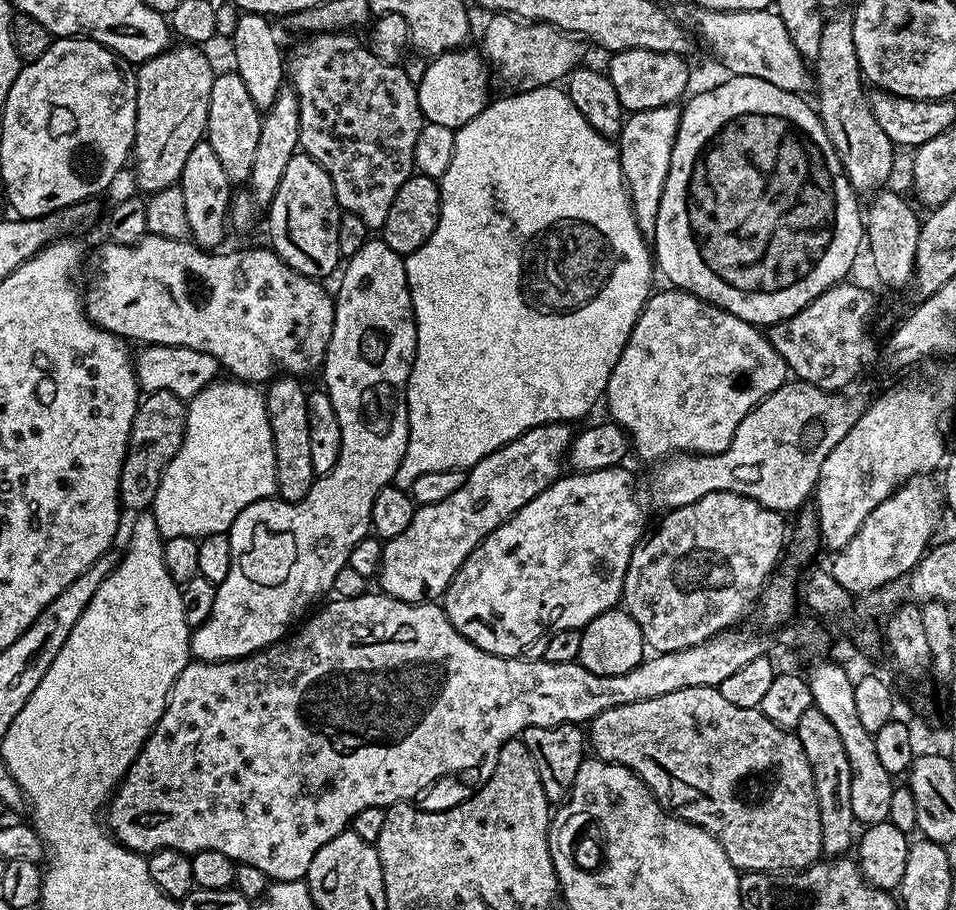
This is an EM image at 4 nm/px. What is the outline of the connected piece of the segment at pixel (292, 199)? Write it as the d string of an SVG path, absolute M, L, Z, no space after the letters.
M303 150L296 151L287 163L282 182L278 182L278 192L266 212L268 232L272 235L270 247L286 266L303 276L325 278L342 264L338 248L340 203L336 200L330 174Z

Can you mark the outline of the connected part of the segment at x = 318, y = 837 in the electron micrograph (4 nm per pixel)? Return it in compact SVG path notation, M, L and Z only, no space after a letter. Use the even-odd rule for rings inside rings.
M369 590L358 598L336 598L333 601L333 604L326 605L321 612L313 611L287 638L276 641L254 656L245 656L243 660L193 659L184 667L182 674L178 674L174 682L162 718L152 728L147 742L136 756L136 761L128 767L128 773L124 775L106 805L106 827L118 843L125 844L131 852L141 854L151 854L163 848L173 848L189 854L202 850L218 850L237 864L258 866L258 870L265 872L269 881L304 880L310 870L310 862L314 862L314 854L318 854L318 850L322 850L322 846L326 846L330 838L345 831L359 812L367 808L387 809L394 804L415 801L415 796L423 788L430 787L439 776L452 776L455 772L464 772L467 768L478 767L479 764L481 777L487 778L494 770L504 743L517 739L527 728L549 728L559 724L580 726L614 706L626 706L630 702L658 698L662 694L686 690L690 686L719 688L722 682L726 682L726 678L730 678L730 674L742 670L746 662L754 662L754 658L769 651L767 642L760 636L747 636L744 632L736 632L740 630L725 630L710 637L705 644L690 646L686 650L652 654L626 674L607 676L587 672L579 662L563 664L546 662L542 658L490 654L466 639L450 622L443 607L436 602L407 604L376 590Z

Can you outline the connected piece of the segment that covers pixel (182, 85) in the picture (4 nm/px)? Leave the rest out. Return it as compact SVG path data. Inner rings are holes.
M180 42L135 69L136 133L130 160L133 165L136 163L136 184L141 188L141 193L151 194L173 187L179 181L182 166L186 166L186 157L190 150L194 150L194 146L198 146L198 142L205 139L210 110L210 86L214 86L217 73L212 72L212 64L204 51L203 47Z

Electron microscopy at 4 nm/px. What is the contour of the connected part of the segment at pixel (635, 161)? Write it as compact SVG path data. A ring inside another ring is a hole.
M676 104L658 106L654 110L631 113L624 120L618 137L620 169L628 190L628 200L638 222L638 230L646 238L656 235L658 206L662 206L662 190L670 174L670 158L680 125L681 109Z

